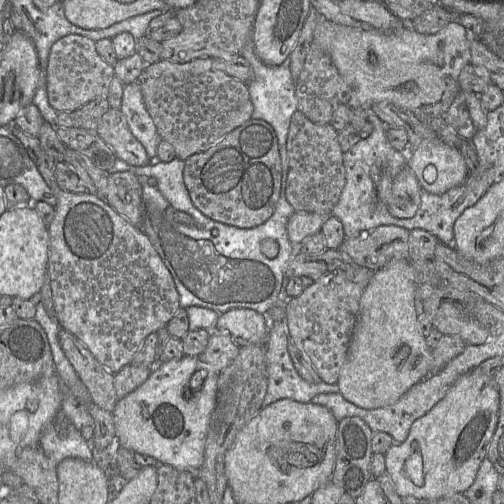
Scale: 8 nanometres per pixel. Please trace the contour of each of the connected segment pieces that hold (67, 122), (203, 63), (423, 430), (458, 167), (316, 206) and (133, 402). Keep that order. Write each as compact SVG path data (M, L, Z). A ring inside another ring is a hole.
M110 108L98 120L81 120L77 110L58 112L56 127L82 128L95 132L127 166L146 166L151 162L144 146L134 137L120 109Z
M210 57L186 63L160 60L147 64L138 82L145 107L161 140L168 142L176 157L183 161L207 150L229 132L253 119L247 84L216 68Z
M472 369L461 375L445 396L411 426L405 441L393 444L384 454L385 473L390 477L395 492L401 497L437 499L463 493L474 482L478 468L487 455L495 432L499 413L499 392L493 376Z
M438 137L421 142L415 149L407 153L407 166L417 177L421 189L436 195L461 185L469 174L469 169L459 151Z
M296 110L292 116L288 138L288 179L286 199L295 212L331 214L346 183L343 155L338 132L332 125L311 122Z
M183 355L179 359L162 362L152 371L147 380L124 398L117 400L111 412L115 427L115 438L120 446L133 452L155 458L159 463L169 464L181 471L195 473L204 462L204 451L207 431L216 404L217 381L219 372L201 362L198 356ZM206 370L207 377L200 388L192 389L190 379L193 373Z

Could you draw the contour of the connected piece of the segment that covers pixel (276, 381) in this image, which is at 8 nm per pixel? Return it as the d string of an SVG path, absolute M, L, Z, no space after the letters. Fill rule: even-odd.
M285 321L270 322L269 335L266 342L266 366L268 373L267 392L262 402L262 408L280 399L292 399L301 403L308 403L318 394L338 393L337 384L309 383L296 371L288 352L288 332Z

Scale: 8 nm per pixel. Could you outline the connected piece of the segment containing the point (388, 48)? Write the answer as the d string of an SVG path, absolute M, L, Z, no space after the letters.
M320 19L313 41L330 55L342 77L346 88L346 105L368 110L376 103L388 102L401 110L413 112L421 122L444 116L462 91L458 77L462 69L470 64L471 36L457 21L451 21L435 34L420 34L410 25L384 33Z

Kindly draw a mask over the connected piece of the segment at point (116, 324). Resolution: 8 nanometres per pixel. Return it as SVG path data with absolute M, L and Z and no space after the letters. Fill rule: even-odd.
M45 152L35 164L57 198L55 215L48 226L47 275L52 290L53 314L61 329L73 334L100 364L115 374L130 364L146 337L166 327L180 308L175 282L142 229L130 224L99 197L60 188L55 178L56 162Z

